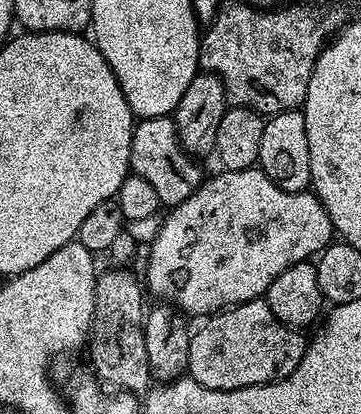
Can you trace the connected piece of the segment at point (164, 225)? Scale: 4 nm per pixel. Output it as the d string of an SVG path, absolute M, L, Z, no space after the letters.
M256 166L237 172L220 170L217 173L209 180L207 177L194 190L194 194L186 198L186 202L171 209L168 217L161 219L157 236L146 248L147 291L160 296L156 298L161 301L174 302L175 307L189 317L207 318L214 312L222 312L236 304L261 299L267 293L270 282L274 282L282 270L305 263L323 252L334 240L332 220L320 199L311 191L282 190Z

